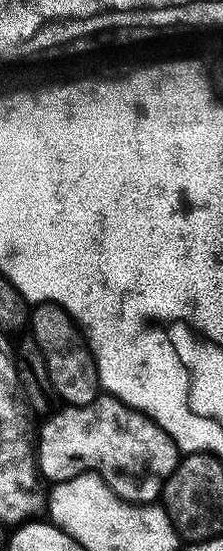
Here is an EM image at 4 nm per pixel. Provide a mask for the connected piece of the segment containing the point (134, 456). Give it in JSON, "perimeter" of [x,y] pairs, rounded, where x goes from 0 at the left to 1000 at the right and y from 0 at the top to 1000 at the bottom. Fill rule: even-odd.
{"perimeter":[[[480,717],[399,735],[260,742],[193,759],[197,773],[175,773],[157,795],[161,846],[202,875],[309,873],[399,857],[439,860],[552,909],[659,917],[731,897],[744,869],[789,853],[816,824],[709,768]]]}

